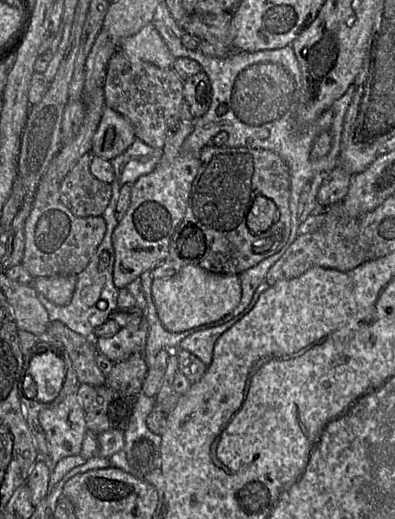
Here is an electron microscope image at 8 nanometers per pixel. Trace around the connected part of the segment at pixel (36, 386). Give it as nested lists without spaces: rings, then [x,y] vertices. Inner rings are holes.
[[[51,350],[35,353],[19,382],[26,399],[47,403],[59,394],[66,375],[66,366],[59,353]]]

